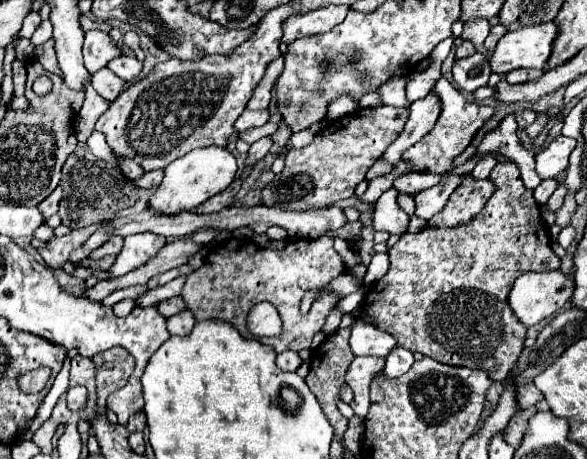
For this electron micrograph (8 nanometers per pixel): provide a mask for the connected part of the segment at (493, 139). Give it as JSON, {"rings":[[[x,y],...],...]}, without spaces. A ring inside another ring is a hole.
{"rings":[[[506,115],[496,129],[492,129],[492,131],[488,131],[484,135],[482,143],[476,149],[476,155],[482,155],[482,153],[490,153],[490,151],[498,151],[500,149],[500,153],[504,157],[510,157],[514,163],[518,163],[524,185],[530,191],[534,191],[540,185],[542,179],[534,171],[534,153],[530,149],[524,149],[520,145],[520,139],[516,135],[516,129],[518,129],[518,125],[514,121],[514,115]]]}

